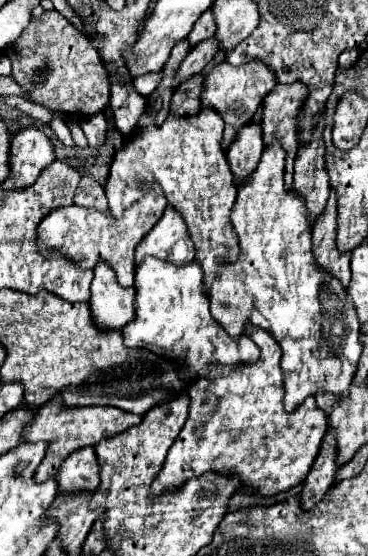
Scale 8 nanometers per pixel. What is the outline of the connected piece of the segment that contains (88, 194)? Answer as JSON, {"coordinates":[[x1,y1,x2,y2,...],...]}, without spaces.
{"coordinates":[[84,176,76,188,76,196,74,196,74,204,78,206,90,206,96,208,100,212,108,212,108,202,104,196,104,188,92,180,90,176]]}

